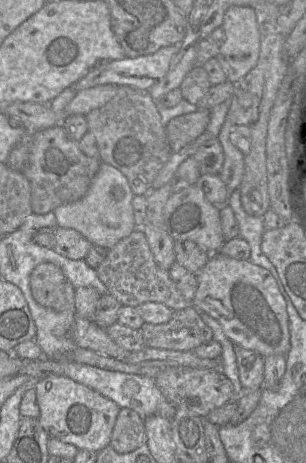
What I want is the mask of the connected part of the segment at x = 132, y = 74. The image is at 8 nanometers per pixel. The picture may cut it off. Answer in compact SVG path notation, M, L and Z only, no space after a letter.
M172 45L149 55L99 63L71 87L77 92L105 84L149 90L167 74L179 49L180 45Z

